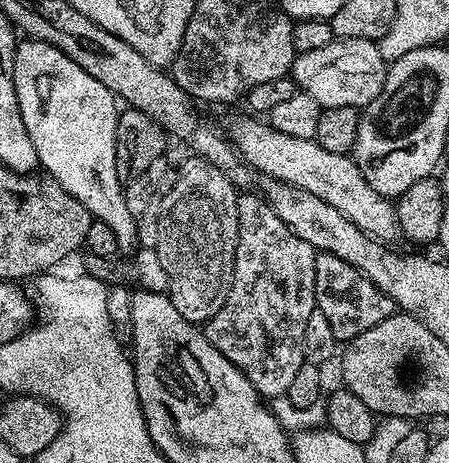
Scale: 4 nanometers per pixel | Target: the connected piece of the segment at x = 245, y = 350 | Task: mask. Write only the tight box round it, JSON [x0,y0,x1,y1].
[205,192,317,399]

